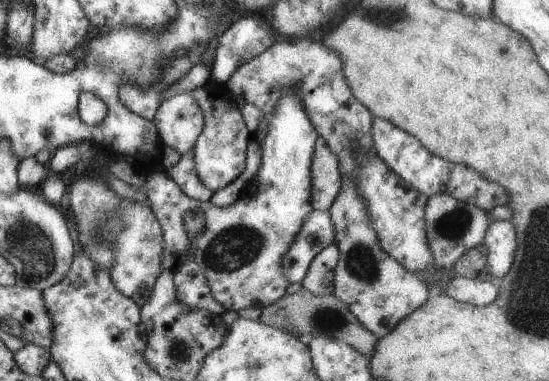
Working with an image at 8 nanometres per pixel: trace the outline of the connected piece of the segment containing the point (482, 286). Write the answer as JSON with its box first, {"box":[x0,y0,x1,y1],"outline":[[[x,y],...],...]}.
{"box":[445,276,499,307],"outline":[[[455,276],[448,283],[445,293],[462,303],[482,307],[491,304],[498,297],[499,285],[492,280]]]}

